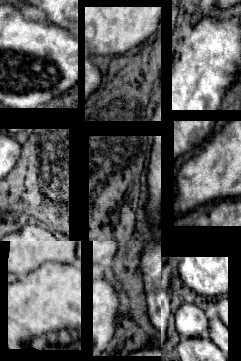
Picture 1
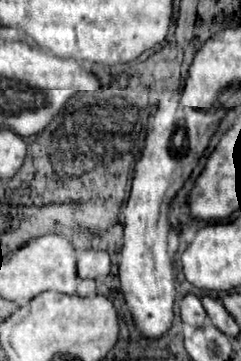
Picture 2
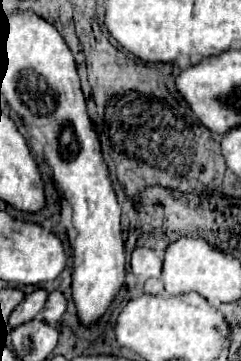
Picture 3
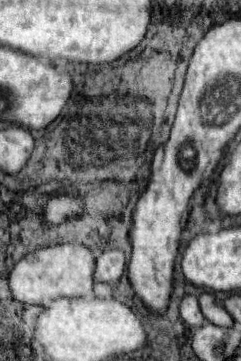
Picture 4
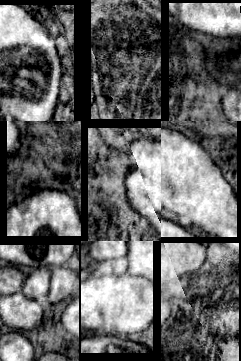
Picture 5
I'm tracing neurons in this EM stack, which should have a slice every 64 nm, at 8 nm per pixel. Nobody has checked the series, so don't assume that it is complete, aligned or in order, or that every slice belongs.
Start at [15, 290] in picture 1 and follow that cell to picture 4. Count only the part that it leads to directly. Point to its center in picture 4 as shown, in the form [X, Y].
[71, 332]

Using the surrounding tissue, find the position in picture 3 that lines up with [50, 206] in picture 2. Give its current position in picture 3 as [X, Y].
[194, 207]

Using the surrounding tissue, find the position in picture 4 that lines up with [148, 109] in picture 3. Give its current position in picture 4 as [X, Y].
[109, 113]

